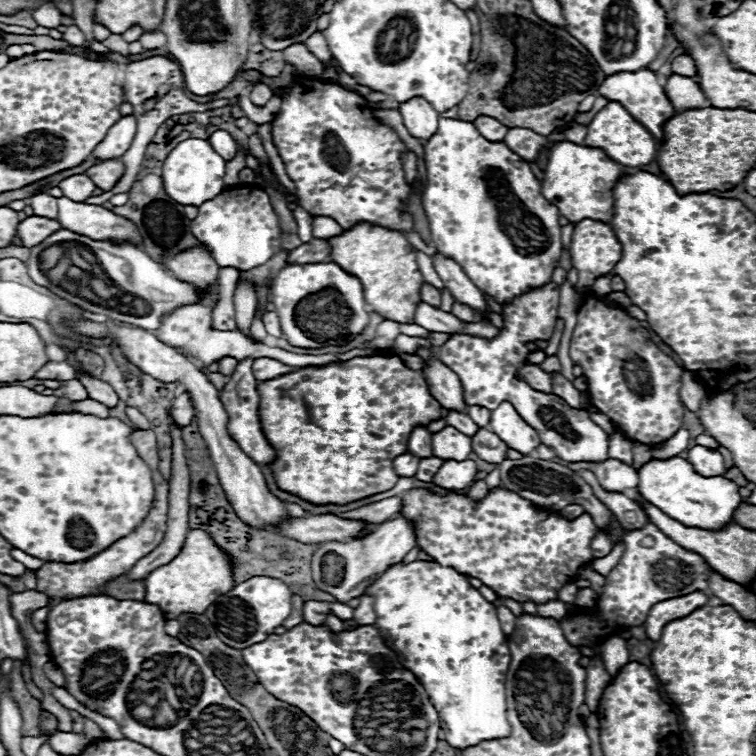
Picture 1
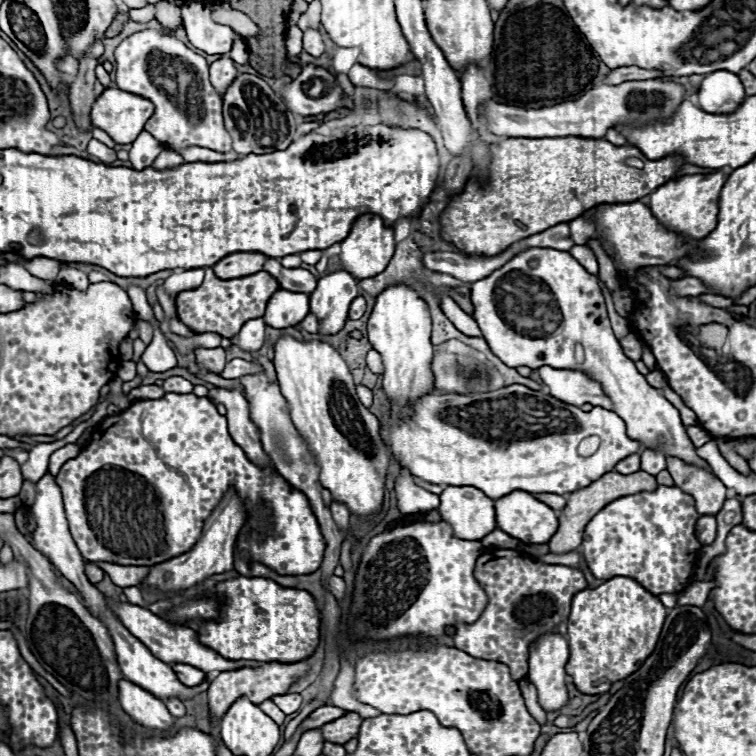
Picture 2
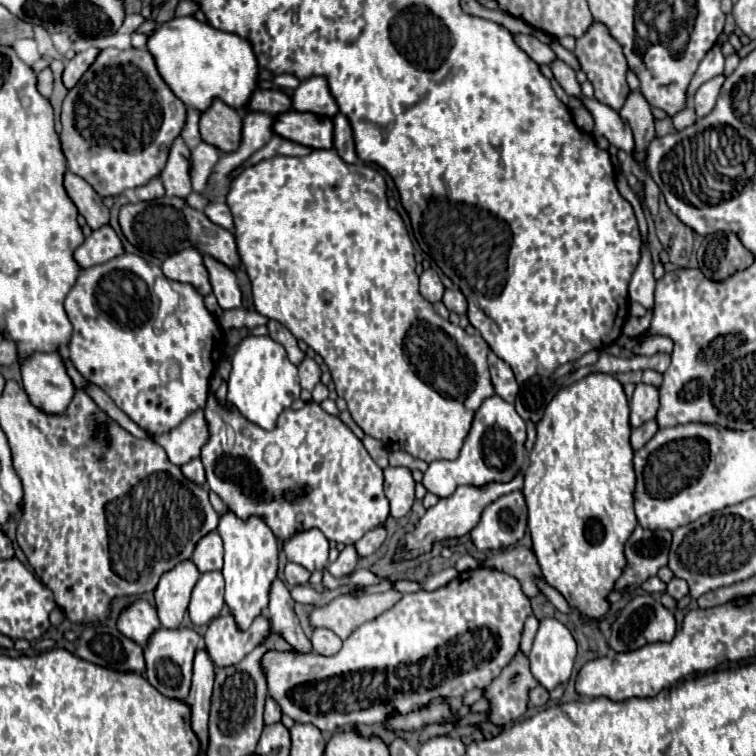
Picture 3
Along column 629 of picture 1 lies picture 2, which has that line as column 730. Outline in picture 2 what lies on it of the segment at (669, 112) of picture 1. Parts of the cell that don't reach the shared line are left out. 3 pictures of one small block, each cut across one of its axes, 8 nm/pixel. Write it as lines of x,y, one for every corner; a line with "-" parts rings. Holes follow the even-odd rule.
716,70
708,74
698,90
698,104
710,114
734,112
744,98
746,94
740,78
728,70

